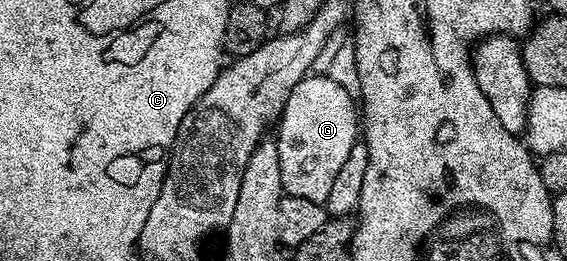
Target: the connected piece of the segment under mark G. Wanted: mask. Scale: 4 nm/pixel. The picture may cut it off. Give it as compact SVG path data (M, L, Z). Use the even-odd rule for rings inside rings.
M309 75L303 77L290 91L290 99L286 99L284 112L278 118L280 137L275 138L278 147L278 163L285 186L290 187L291 196L298 199L310 199L323 202L330 195L332 175L338 171L342 163L350 155L350 147L358 144L358 109L354 104L353 94L346 91L346 87L338 87L334 79L327 75Z

